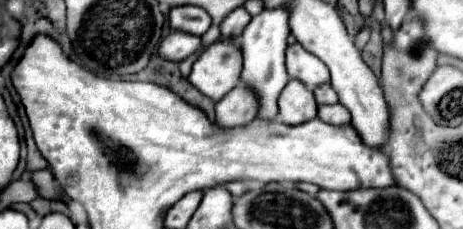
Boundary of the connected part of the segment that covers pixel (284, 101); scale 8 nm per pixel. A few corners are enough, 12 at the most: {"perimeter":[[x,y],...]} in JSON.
{"perimeter":[[290,79],[278,99],[276,121],[306,123],[316,117],[314,93]]}

